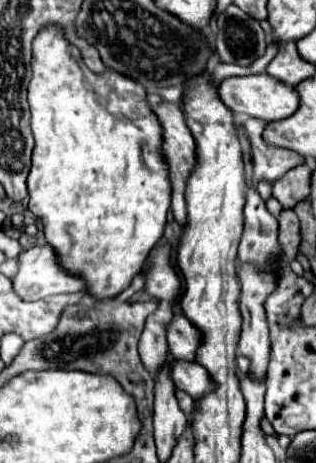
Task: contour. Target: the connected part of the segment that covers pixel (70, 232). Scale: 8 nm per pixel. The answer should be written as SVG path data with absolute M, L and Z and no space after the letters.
M46 24L34 38L32 72L34 76L27 87L27 99L36 144L28 174L28 208L40 218L46 242L58 252L64 268L88 280L90 296L98 300L112 298L142 270L152 246L156 246L156 240L164 234L172 182L168 180L168 164L164 164L164 154L160 152L160 140L164 140L160 120L156 120L146 100L146 90L134 80L128 80L124 116L116 114L114 108L100 100L100 96L86 86L84 70L74 54L74 46L64 40L64 32L60 32L56 24Z

